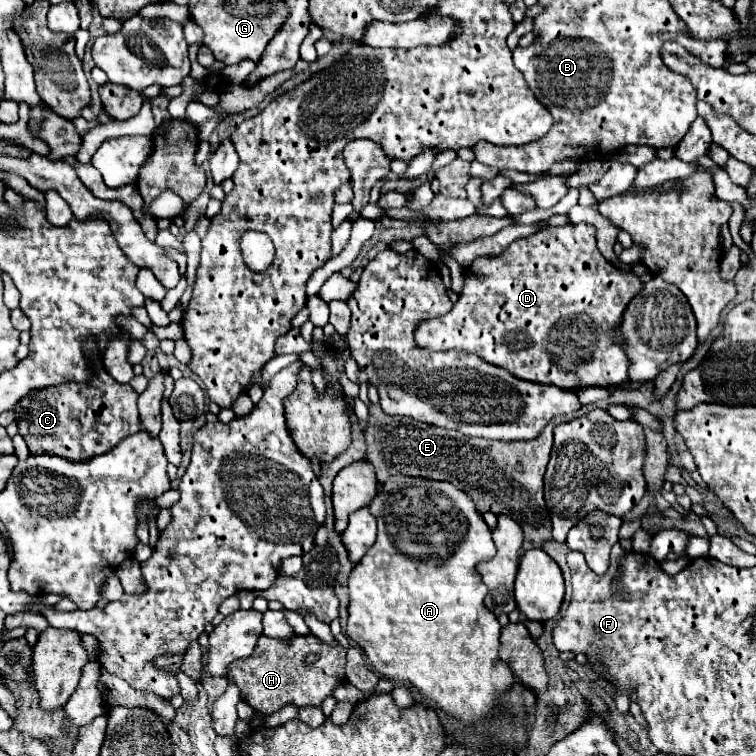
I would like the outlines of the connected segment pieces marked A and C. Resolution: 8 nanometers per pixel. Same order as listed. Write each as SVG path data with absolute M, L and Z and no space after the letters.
M398 474L396 478L388 478L388 482L384 482L382 490L370 502L370 514L378 522L378 540L350 572L350 578L348 578L350 602L348 602L346 636L352 638L364 650L366 658L370 660L370 664L374 666L374 670L382 678L388 678L388 680L394 680L400 684L408 682L412 688L416 688L420 692L422 698L436 702L444 712L456 716L466 728L474 726L478 720L482 720L484 716L490 714L490 710L494 708L498 698L502 698L506 694L506 690L510 688L510 684L514 682L514 674L510 672L508 664L504 664L498 658L498 644L500 644L500 628L502 626L498 624L496 616L484 606L484 598L488 594L488 588L476 570L476 566L480 562L488 562L496 554L496 546L492 542L490 528L484 522L484 518L480 516L480 512L476 510L476 504L472 502L472 498L468 494L464 494L462 490L458 490L456 486L452 486L452 482L440 482L440 480L428 480L428 478L404 478L404 474Z
M104 368L96 370L96 378L92 382L64 382L60 386L48 386L48 390L32 390L32 394L24 396L16 406L16 424L18 434L26 440L30 454L58 454L60 458L68 458L70 462L86 462L88 458L106 454L120 440L130 434L140 432L140 418L136 410L138 394L130 384L116 382Z

